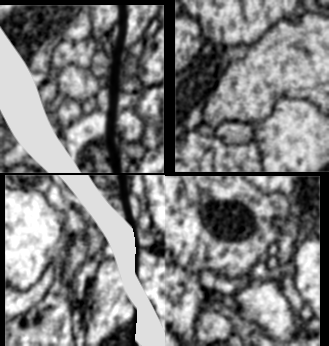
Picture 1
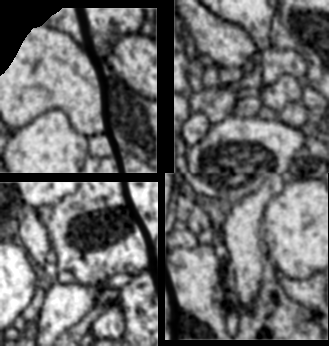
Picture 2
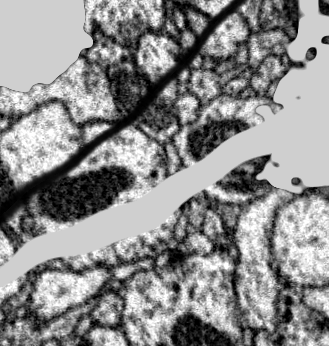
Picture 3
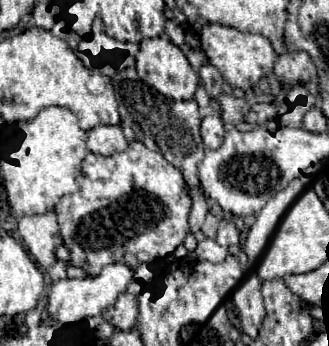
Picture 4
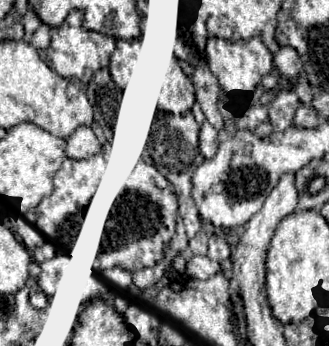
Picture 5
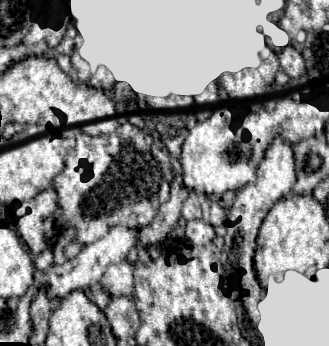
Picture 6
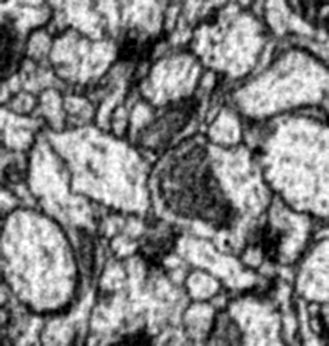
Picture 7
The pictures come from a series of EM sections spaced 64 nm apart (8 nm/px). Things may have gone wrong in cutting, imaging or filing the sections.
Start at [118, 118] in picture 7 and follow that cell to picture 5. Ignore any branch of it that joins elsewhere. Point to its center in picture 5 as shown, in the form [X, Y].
[209, 139]

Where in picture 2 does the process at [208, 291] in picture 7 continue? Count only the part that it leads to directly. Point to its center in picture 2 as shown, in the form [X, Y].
[111, 325]

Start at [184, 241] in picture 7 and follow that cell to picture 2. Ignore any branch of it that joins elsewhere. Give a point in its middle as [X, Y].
[65, 305]

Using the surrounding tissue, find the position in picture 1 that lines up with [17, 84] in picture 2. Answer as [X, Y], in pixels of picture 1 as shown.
[325, 73]

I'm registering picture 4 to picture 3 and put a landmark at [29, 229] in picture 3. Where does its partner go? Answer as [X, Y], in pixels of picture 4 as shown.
[57, 262]

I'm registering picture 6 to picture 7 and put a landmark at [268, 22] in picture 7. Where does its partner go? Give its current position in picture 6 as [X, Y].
[63, 36]

